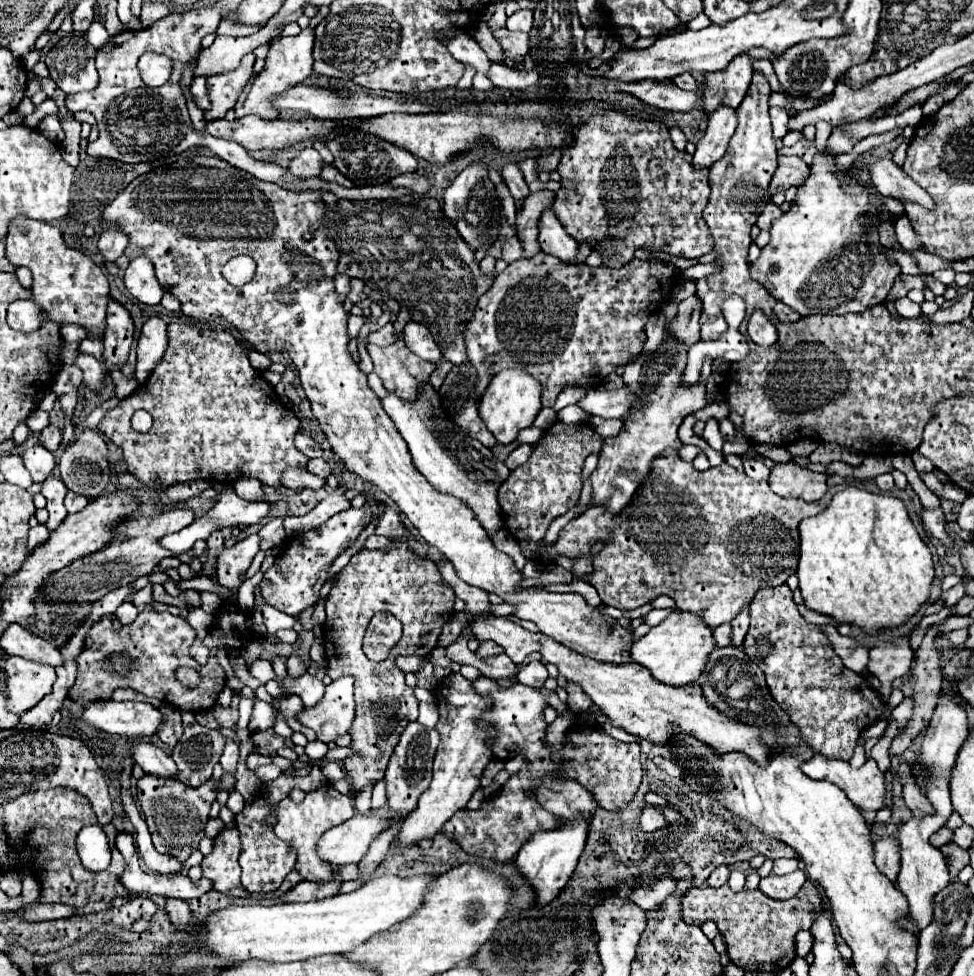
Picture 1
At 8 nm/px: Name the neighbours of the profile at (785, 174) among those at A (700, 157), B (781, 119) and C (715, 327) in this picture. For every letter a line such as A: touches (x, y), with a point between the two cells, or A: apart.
A: apart
B: apart
C: touches (772, 176)

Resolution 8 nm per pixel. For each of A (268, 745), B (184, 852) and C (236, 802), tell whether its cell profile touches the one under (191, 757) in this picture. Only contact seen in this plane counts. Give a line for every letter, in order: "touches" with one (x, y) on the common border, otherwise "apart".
A: apart
B: touches (191, 786)
C: apart

